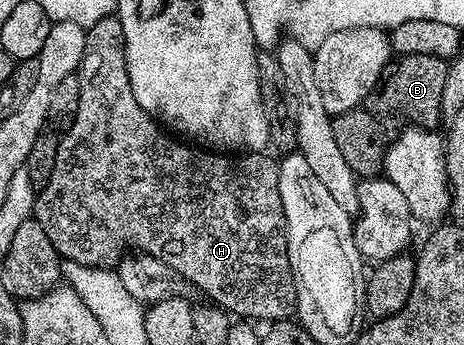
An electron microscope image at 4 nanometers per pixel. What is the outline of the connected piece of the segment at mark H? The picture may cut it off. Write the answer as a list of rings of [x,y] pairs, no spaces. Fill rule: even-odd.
[[[119,17],[103,18],[98,20],[98,24],[87,27],[86,48],[80,61],[78,77],[80,80],[78,84],[78,116],[74,116],[74,124],[70,124],[67,130],[63,131],[61,138],[64,139],[56,146],[56,155],[52,158],[52,171],[48,174],[48,183],[44,187],[39,187],[38,197],[35,199],[34,217],[42,224],[46,236],[50,236],[50,244],[54,244],[61,259],[87,266],[112,268],[120,262],[125,253],[123,250],[127,245],[136,246],[140,249],[137,251],[164,261],[175,272],[180,273],[187,283],[195,289],[197,286],[208,297],[205,299],[211,300],[229,315],[239,316],[244,320],[265,318],[265,323],[268,324],[287,319],[296,309],[296,285],[292,279],[292,265],[288,259],[288,233],[286,232],[284,205],[282,196],[278,192],[279,165],[275,161],[271,162],[270,159],[264,158],[268,156],[260,152],[248,152],[243,156],[229,156],[224,152],[209,152],[204,148],[193,148],[165,133],[158,125],[157,119],[146,113],[142,104],[138,104],[138,100],[134,100],[134,92],[130,88],[130,76],[126,68],[124,33]]]

